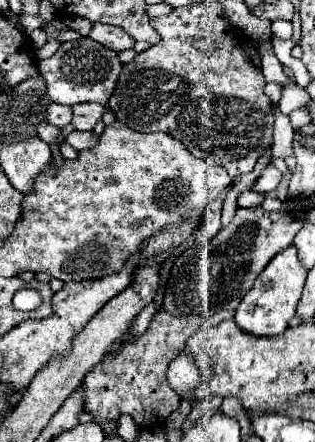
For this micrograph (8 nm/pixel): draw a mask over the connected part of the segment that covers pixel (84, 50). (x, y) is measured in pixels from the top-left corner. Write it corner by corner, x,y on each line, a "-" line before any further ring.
80,37
76,41
62,43
52,57
38,61
38,71
46,81
46,95
52,103
108,105
108,99
116,87
116,79
122,71
122,63
116,51
94,43
90,37

